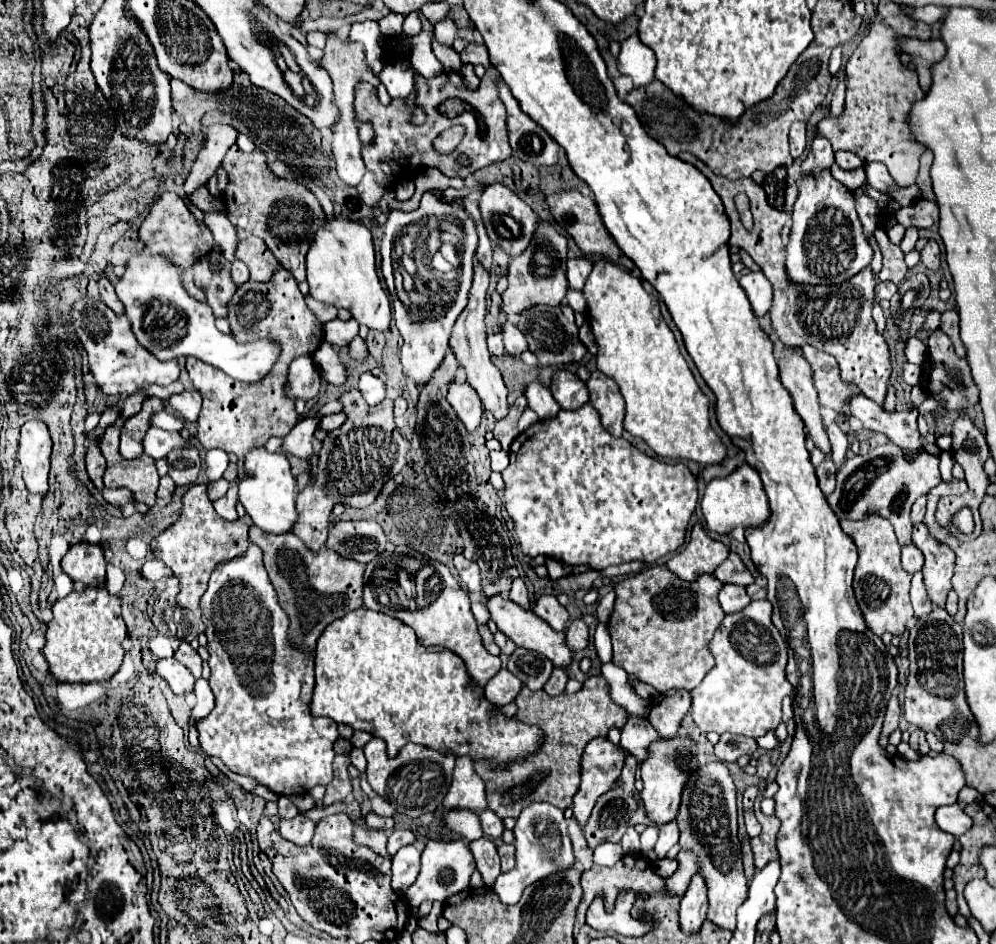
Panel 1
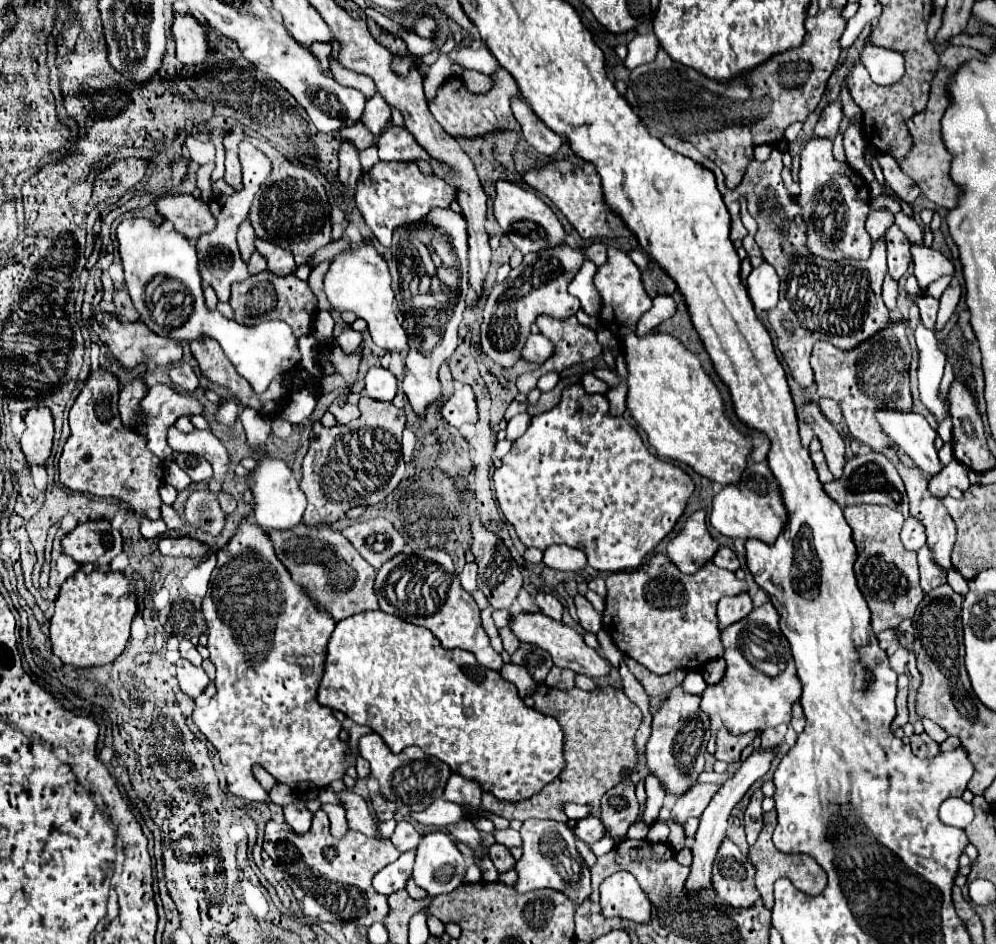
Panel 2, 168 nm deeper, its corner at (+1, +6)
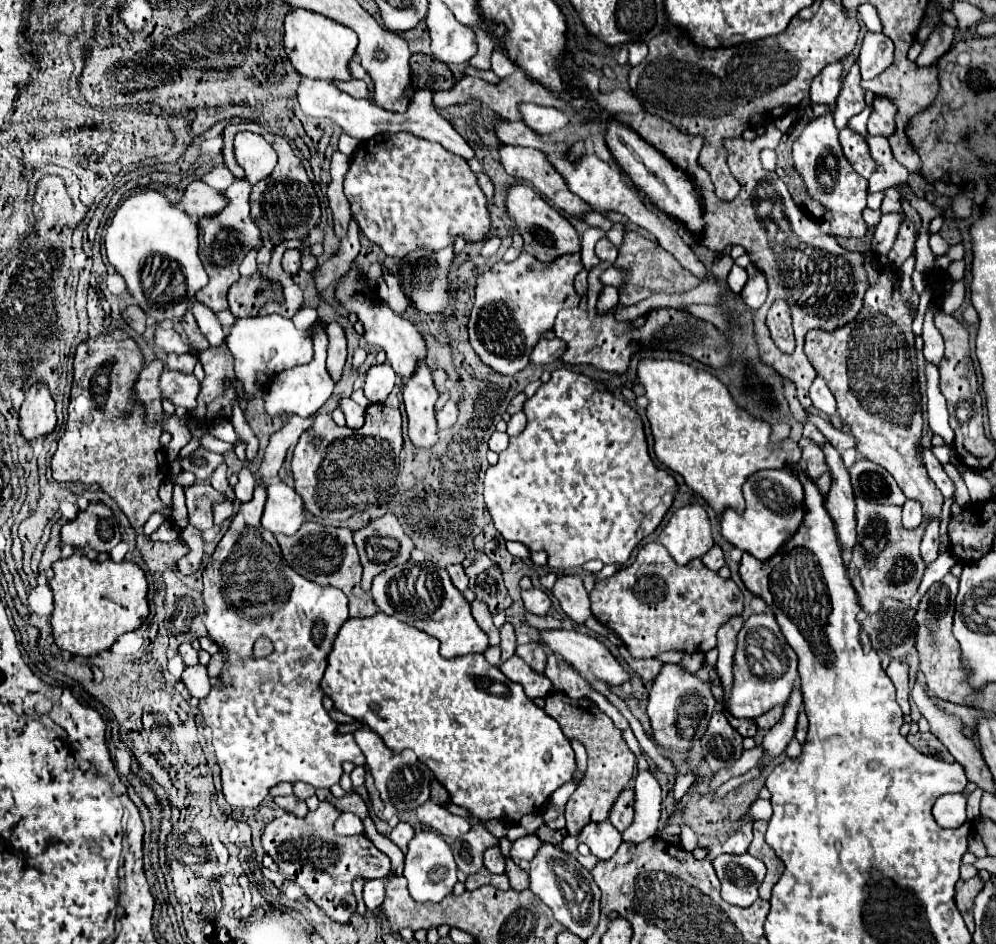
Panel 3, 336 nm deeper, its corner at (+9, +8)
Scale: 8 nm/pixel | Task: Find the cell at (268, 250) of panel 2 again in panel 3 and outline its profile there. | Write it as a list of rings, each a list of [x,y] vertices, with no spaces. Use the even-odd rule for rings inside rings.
[[[287,249],[283,253],[283,261],[281,261],[285,273],[293,275],[299,271],[299,265],[301,265],[301,251],[299,249]]]

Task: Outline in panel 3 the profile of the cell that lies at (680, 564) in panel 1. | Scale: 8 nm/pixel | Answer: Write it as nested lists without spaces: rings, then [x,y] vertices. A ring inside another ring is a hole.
[[[697,503],[677,509],[661,531],[659,541],[677,565],[703,557],[713,547],[707,511]]]

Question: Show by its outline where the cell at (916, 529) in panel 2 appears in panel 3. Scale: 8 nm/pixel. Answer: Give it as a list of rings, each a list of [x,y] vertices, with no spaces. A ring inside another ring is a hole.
[[[907,501],[903,505],[903,527],[905,529],[917,529],[921,525],[923,515],[921,515],[921,505],[917,501]]]

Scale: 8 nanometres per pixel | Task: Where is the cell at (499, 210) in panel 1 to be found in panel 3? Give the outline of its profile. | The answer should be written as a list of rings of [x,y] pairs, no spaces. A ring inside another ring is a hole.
[[[509,185],[505,191],[505,211],[515,221],[515,227],[525,241],[523,251],[537,257],[543,263],[551,263],[559,255],[577,253],[581,249],[581,241],[573,225],[559,211],[555,211],[547,201],[543,201],[531,187]]]

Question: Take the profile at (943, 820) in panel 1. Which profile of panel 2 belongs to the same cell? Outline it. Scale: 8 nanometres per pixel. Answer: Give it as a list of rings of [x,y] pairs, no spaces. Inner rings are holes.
[[[949,797],[941,803],[939,809],[939,819],[945,825],[965,829],[973,821],[973,805],[963,801],[961,797]]]

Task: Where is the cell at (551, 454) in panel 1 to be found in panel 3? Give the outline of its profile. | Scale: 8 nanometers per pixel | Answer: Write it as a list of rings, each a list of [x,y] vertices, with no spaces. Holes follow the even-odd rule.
[[[557,369],[551,373],[549,383],[541,385],[537,389],[537,393],[525,401],[525,415],[527,415],[527,427],[523,433],[515,435],[509,439],[509,447],[505,451],[499,453],[499,463],[489,467],[485,473],[485,503],[487,509],[493,517],[493,525],[497,527],[497,531],[507,539],[507,541],[519,541],[523,545],[527,545],[531,551],[547,551],[549,555],[549,567],[553,569],[569,569],[569,567],[581,567],[585,561],[589,559],[599,559],[605,565],[611,563],[619,563],[625,565],[631,551],[637,547],[637,543],[641,539],[645,539],[647,535],[651,535],[657,525],[661,523],[663,515],[669,511],[675,495],[677,495],[677,483],[675,479],[659,469],[647,451],[647,439],[645,439],[645,431],[643,431],[643,423],[639,419],[639,415],[619,397],[615,397],[613,393],[609,393],[605,387],[601,387],[597,381],[581,375],[581,373],[573,373],[569,369]]]

